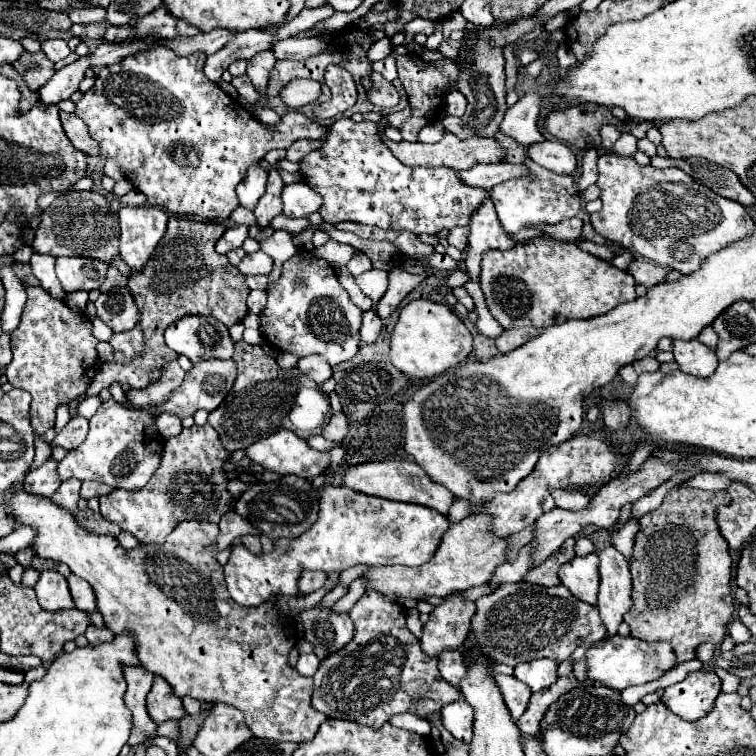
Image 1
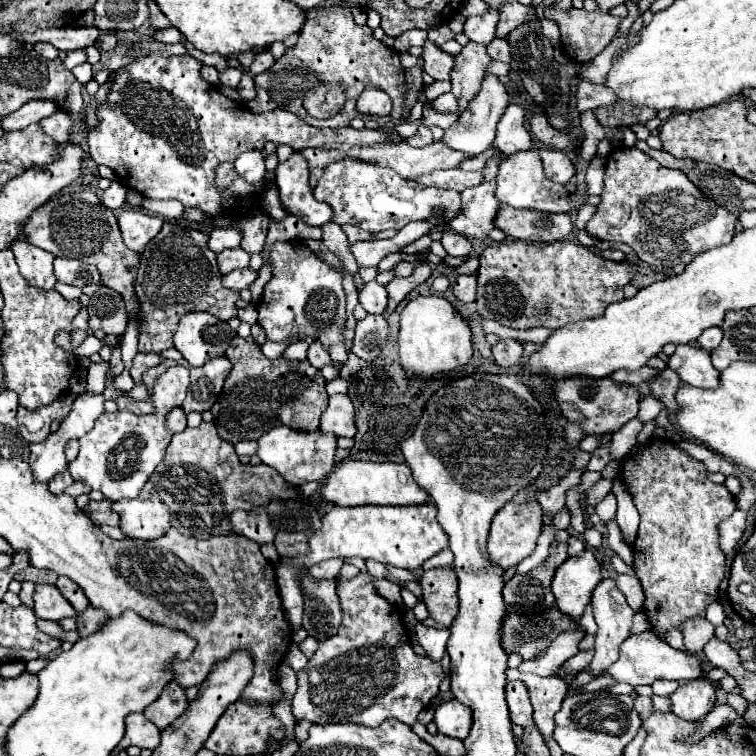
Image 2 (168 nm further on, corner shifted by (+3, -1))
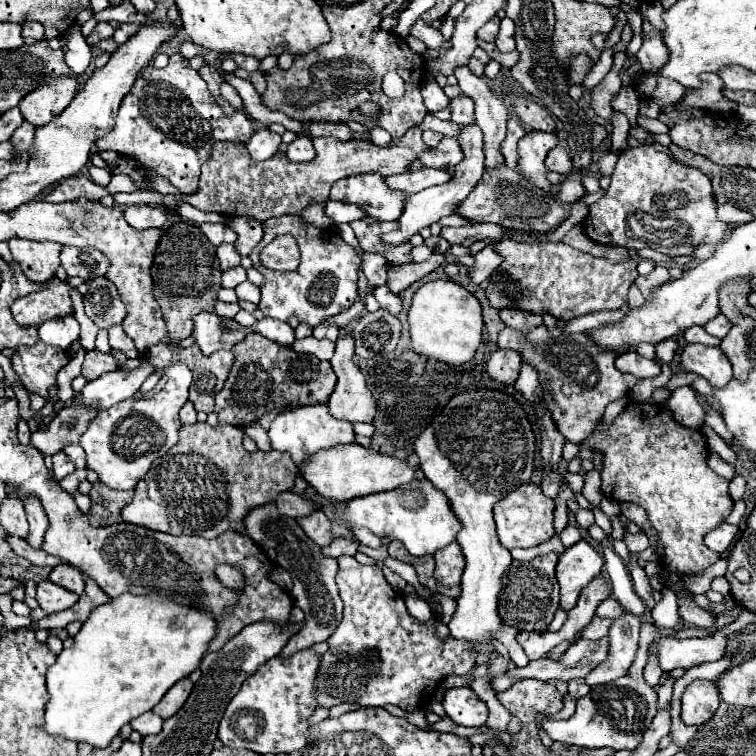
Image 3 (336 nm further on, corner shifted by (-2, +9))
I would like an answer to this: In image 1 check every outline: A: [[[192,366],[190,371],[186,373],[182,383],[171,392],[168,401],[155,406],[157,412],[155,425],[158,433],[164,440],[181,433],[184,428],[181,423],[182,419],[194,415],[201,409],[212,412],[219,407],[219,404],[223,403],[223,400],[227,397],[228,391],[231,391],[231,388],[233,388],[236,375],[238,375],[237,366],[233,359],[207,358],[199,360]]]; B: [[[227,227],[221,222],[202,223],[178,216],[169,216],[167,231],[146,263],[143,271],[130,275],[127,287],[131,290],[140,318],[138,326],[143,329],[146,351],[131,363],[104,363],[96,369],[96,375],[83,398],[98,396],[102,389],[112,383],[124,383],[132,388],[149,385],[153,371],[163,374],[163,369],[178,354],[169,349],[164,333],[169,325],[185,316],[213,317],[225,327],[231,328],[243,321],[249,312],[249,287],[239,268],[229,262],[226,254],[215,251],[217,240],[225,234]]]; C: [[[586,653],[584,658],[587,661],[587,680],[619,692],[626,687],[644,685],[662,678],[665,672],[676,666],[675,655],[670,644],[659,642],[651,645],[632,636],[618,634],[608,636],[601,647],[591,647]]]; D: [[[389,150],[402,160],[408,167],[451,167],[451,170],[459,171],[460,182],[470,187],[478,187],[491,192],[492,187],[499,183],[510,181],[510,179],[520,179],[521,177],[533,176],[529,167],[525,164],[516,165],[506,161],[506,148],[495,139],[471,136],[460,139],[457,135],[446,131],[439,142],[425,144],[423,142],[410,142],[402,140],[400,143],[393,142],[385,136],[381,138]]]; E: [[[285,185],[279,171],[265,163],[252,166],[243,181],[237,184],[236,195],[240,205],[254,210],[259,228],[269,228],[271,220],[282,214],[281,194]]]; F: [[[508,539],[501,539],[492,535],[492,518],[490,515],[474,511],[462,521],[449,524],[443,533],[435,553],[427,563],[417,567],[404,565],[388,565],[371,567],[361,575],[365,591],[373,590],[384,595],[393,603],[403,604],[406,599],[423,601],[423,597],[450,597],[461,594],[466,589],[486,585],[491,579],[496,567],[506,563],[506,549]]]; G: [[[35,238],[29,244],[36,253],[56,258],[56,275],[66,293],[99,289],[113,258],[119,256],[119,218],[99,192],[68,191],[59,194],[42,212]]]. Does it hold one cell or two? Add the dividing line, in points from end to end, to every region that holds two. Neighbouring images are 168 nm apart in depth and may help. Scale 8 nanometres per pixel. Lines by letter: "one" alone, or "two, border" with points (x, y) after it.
A: two, border (157, 413), (170, 412), (176, 414), (181, 419)
B: one
C: one
D: two, border (505, 160), (493, 163), (479, 163), (459, 171)
E: two, border (268, 167), (265, 191), (256, 202), (254, 209)
F: one
G: two, border (56, 258), (61, 255), (81, 255), (101, 259), (110, 264)

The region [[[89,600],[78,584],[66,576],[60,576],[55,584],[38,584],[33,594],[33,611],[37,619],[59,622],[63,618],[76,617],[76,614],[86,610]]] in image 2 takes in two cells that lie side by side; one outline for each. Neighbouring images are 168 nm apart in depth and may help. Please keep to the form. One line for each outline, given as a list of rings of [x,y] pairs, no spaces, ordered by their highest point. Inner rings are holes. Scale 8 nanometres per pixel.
[[[60,576],[56,579],[55,585],[60,591],[60,594],[63,594],[64,598],[68,600],[68,603],[75,608],[76,612],[80,613],[86,610],[89,600],[78,584],[66,576]]]
[[[38,584],[33,594],[33,611],[37,619],[59,622],[63,618],[76,617],[75,608],[60,594],[55,584]]]

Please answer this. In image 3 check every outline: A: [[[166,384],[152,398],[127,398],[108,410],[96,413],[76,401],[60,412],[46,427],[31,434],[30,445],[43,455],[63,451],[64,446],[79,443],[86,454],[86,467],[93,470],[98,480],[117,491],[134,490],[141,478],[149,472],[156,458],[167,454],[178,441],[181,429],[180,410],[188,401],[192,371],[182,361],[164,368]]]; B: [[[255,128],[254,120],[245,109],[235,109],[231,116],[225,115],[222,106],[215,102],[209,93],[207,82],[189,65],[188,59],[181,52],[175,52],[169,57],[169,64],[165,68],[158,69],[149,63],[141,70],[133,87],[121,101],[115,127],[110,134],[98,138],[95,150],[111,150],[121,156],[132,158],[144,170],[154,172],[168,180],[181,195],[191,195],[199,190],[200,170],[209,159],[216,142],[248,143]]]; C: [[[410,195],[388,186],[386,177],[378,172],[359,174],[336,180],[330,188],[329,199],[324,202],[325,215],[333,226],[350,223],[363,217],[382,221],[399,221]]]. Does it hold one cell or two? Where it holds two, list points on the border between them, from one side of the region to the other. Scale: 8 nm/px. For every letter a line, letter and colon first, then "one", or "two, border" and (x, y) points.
A: two, border (96, 413), (86, 428), (78, 442)
B: one
C: two, border (329, 199), (347, 201), (358, 205), (367, 216)

